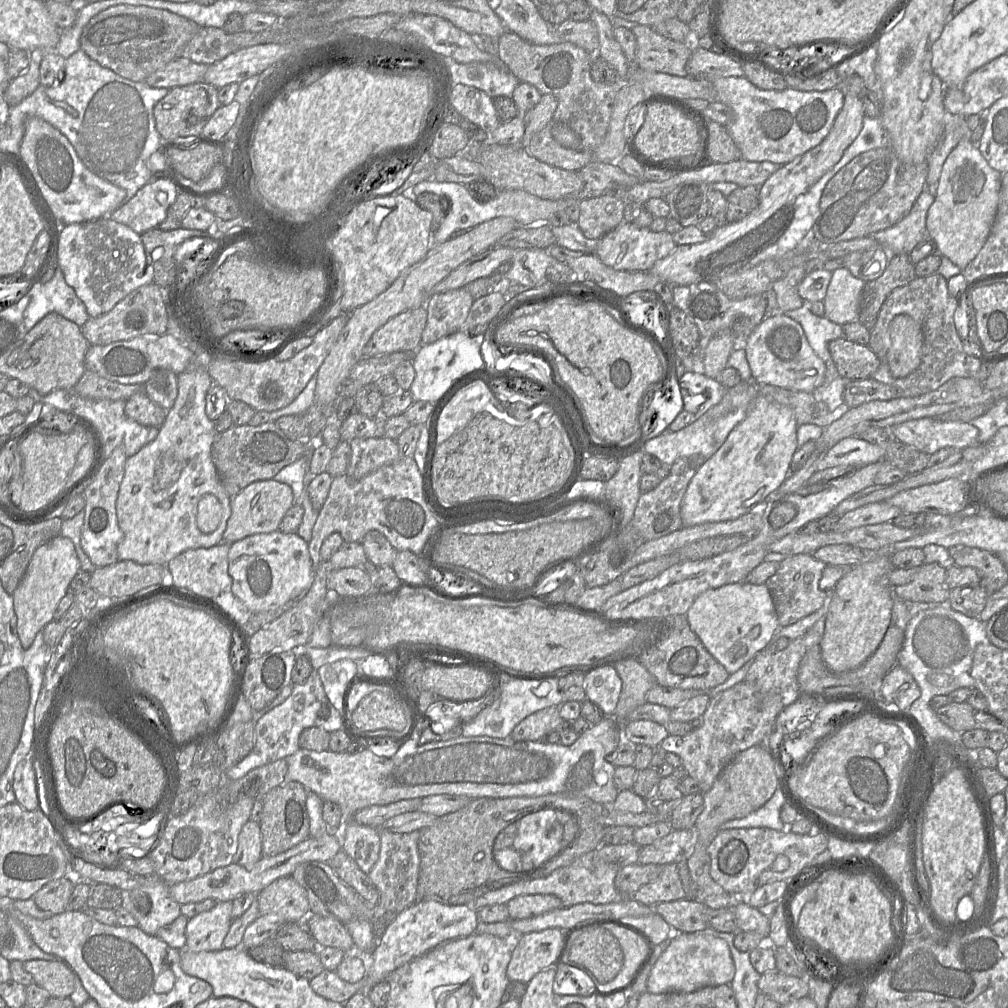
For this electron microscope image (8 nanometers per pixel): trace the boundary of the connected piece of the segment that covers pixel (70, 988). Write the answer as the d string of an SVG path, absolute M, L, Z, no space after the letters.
M34 959L23 962L24 969L33 977L33 982L44 988L54 998L67 998L75 990L75 972L60 959L41 960Z

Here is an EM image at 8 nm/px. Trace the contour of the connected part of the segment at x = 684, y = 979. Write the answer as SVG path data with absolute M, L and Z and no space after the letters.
M674 931L651 969L647 991L653 994L692 992L706 986L730 984L734 975L735 964L724 939L694 932Z

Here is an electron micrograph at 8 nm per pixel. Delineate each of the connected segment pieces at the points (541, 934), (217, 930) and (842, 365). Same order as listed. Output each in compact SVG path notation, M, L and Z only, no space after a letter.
M548 928L520 935L507 966L509 980L528 983L537 973L557 965L572 929Z
M216 901L212 909L189 918L186 949L192 952L222 949L232 921L231 911L231 901Z
M840 337L829 343L838 373L847 381L871 378L880 366L877 355L868 347Z

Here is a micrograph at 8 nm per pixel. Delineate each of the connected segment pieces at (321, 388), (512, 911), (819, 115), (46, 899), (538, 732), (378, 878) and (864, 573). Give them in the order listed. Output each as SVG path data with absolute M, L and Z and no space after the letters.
M497 217L483 221L440 245L434 244L421 261L403 270L386 290L351 311L346 325L316 373L315 405L338 403L338 385L349 377L351 369L363 358L363 348L378 328L406 310L425 306L433 288L450 272L471 257L497 245L503 236L517 227L519 226L512 218Z
M549 894L522 895L507 904L510 920L531 918L561 908L561 900Z
M744 77L711 80L716 100L729 106L732 120L726 128L747 161L785 164L817 146L830 132L844 105L845 94L839 88L825 91L763 90Z
M68 878L55 879L45 884L33 896L32 900L42 910L59 914L69 908L69 899L74 883Z
M559 706L544 708L520 721L512 730L510 737L516 741L541 740L563 721L559 714Z
M419 830L410 833L380 832L380 852L368 876L379 892L378 908L387 913L399 913L416 902L420 857L418 852Z
M872 550L872 551L864 551L864 552L865 552L865 557L862 562L860 562L856 566L852 566L851 568L845 569L844 575L838 581L838 583L836 584L833 590L829 609L827 611L827 614L825 615L826 618L825 631L824 631L823 638L820 642L822 660L824 664L827 666L827 668L837 673L852 670L858 667L859 665L861 665L863 662L865 662L879 647L880 643L882 642L891 624L891 612L893 606L893 588L889 585L888 576L890 572L894 569L894 567L891 563L890 552L889 550Z

